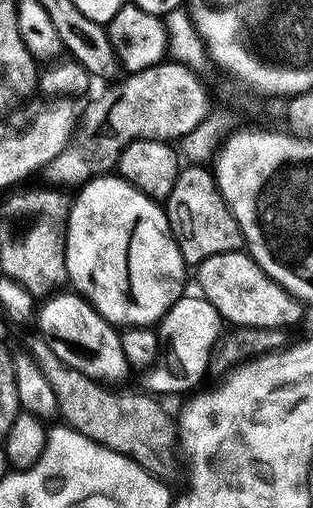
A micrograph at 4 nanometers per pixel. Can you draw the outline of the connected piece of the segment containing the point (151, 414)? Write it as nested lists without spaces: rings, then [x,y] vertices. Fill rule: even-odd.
[[[33,334],[25,349],[53,387],[59,415],[69,427],[96,444],[122,456],[128,456],[157,479],[168,480],[178,460],[178,426],[175,419],[153,395],[137,392],[114,392],[101,381],[66,366],[39,334]]]

